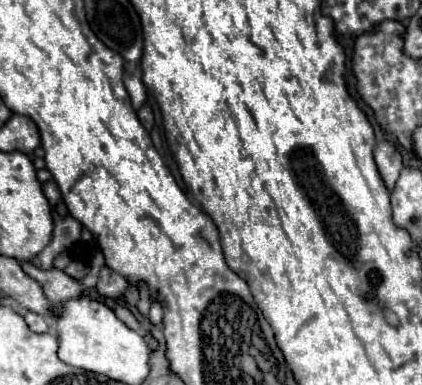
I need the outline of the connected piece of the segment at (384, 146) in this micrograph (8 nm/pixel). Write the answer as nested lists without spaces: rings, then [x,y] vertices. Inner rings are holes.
[[[382,140],[376,144],[374,148],[374,160],[376,160],[376,166],[388,186],[388,190],[394,188],[396,180],[398,180],[398,174],[402,170],[402,154],[398,152],[398,148],[388,142],[388,140]]]

